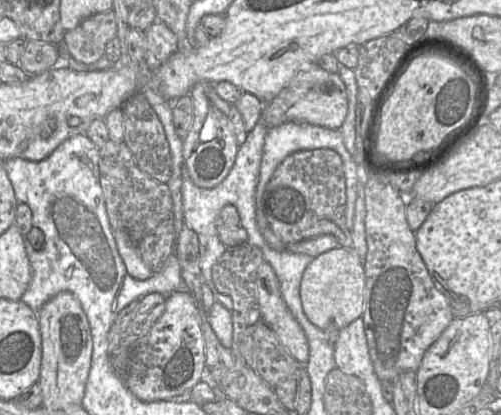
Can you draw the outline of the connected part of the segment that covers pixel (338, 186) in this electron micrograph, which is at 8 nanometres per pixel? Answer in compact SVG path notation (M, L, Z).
M327 148L297 151L276 168L263 194L264 214L274 234L284 243L333 235L341 247L354 248L346 226L346 182L339 154Z

